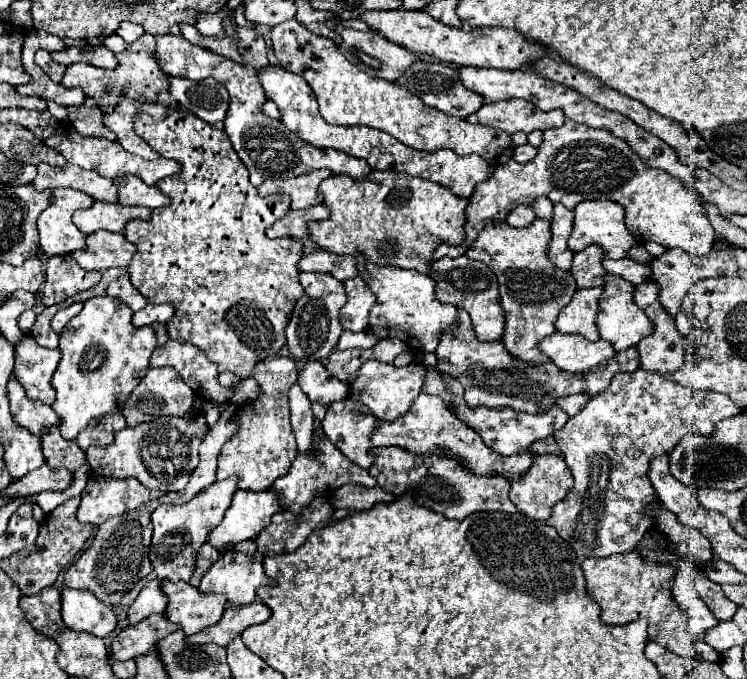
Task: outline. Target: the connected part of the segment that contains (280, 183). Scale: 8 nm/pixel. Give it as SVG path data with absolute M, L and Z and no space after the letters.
M315 170L315 172L301 174L301 176L287 178L287 180L267 180L259 186L259 194L261 196L289 194L291 196L291 210L309 208L309 206L323 202L323 196L317 190L317 186L327 176L331 176L329 170Z

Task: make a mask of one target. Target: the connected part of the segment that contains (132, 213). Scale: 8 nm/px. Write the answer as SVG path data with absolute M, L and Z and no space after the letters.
M95 200L91 208L77 210L73 214L73 224L83 234L93 234L97 230L123 232L129 220L135 220L135 218L149 220L149 216L151 216L151 210L143 206L121 206L117 202Z

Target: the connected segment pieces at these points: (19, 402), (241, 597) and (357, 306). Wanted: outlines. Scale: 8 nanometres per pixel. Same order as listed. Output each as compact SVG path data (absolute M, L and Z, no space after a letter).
M15 376L9 378L7 392L9 392L9 400L11 400L11 414L15 416L15 422L19 426L25 426L29 432L39 436L41 428L59 424L57 414L53 412L53 408L29 400L25 396L25 390L23 390L21 382L17 382Z
M245 540L245 542L235 544L235 548L229 554L221 556L209 568L209 572L203 576L203 580L199 584L199 590L201 590L201 594L223 594L227 598L227 604L235 608L235 606L253 604L257 600L255 590L267 582L269 582L269 578L263 572L263 554L257 552L253 540L249 540L249 542Z
M361 278L343 282L347 290L347 304L341 308L341 324L351 332L365 332L369 326L369 310L376 301L371 288Z

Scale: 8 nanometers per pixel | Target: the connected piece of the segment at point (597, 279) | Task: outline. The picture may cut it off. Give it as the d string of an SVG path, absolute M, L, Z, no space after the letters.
M589 246L581 252L577 252L573 260L581 260L581 264L571 266L571 274L577 282L577 288L595 288L595 286L603 284L605 270L601 266L601 260L603 260L601 248Z

